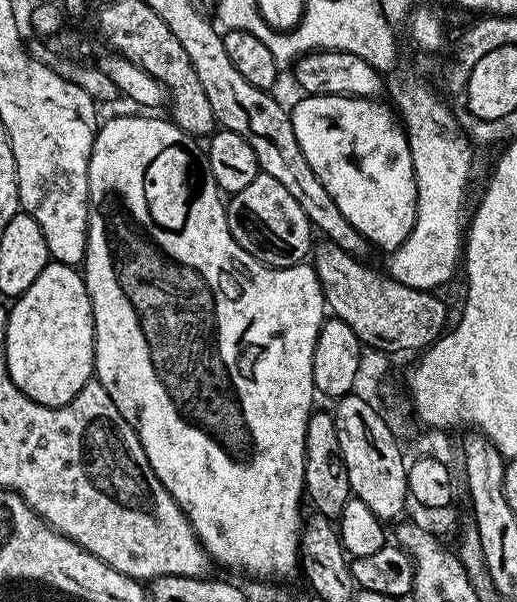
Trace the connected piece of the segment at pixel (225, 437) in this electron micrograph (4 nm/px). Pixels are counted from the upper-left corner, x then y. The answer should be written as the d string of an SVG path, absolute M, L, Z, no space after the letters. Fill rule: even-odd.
M138 114L142 116L114 116L110 121L103 123L94 136L92 154L88 162L88 190L90 191L90 203L88 223L86 225L86 255L84 257L84 275L86 277L86 289L92 302L92 314L94 315L94 371L96 379L102 383L104 390L112 394L112 402L116 402L116 410L124 414L124 418L134 427L140 442L144 446L144 454L162 485L172 494L172 498L182 507L182 512L190 519L190 525L198 535L198 541L202 543L211 561L223 564L226 568L243 568L250 576L286 576L300 564L300 533L304 528L304 515L302 516L301 504L304 504L306 491L306 478L304 476L304 462L306 461L306 431L308 430L308 418L315 411L314 396L316 389L312 378L312 358L316 350L316 338L322 329L323 320L327 319L328 309L326 299L322 297L322 287L318 281L313 267L303 262L294 264L291 268L270 268L262 264L248 250L244 250L232 238L232 230L228 230L228 218L226 217L226 204L223 193L220 191L216 178L212 178L210 163L206 157L206 148L195 137L180 130L174 125L173 119L157 120L154 114Z

